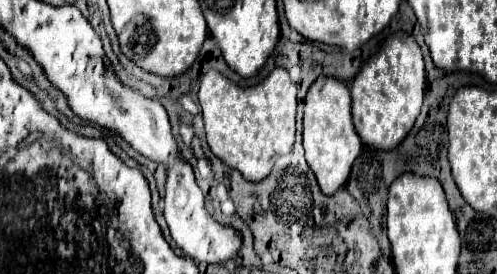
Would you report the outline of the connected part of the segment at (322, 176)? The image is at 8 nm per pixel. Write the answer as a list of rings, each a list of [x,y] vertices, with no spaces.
[[[319,77],[307,97],[305,97],[305,117],[303,117],[303,147],[305,159],[315,173],[323,193],[337,193],[351,173],[351,165],[359,157],[363,143],[351,121],[351,97],[347,83],[335,77]]]

